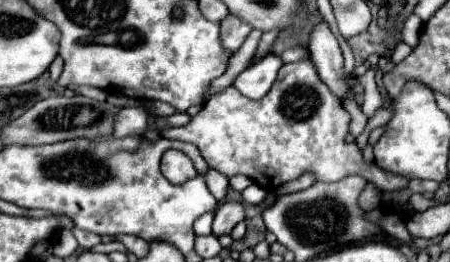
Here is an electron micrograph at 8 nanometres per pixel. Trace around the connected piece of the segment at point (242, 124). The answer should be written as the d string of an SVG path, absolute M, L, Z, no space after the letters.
M307 57L303 61L283 65L279 69L277 81L273 83L271 91L263 99L259 99L259 101L247 99L231 85L231 87L215 93L187 125L175 127L175 129L165 129L161 135L165 139L179 139L179 141L195 143L211 169L219 171L225 177L245 175L269 193L277 191L277 187L289 183L289 181L299 179L303 173L313 173L315 179L323 181L323 183L339 181L347 175L361 175L381 191L403 189L409 183L409 179L397 179L395 175L389 175L389 173L381 171L379 167L375 167L375 163L365 165L357 145L345 143L345 135L349 133L349 119L351 119L349 113L343 109L343 105L337 97L325 97L325 83L321 83L315 65Z

